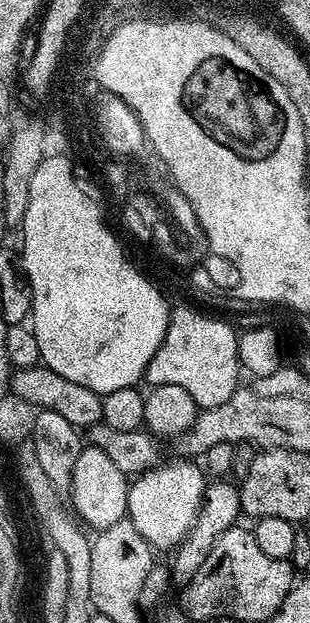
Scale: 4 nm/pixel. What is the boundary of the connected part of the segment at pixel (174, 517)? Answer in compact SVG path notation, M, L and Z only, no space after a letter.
M172 458L172 461L161 462L155 468L140 473L128 485L128 515L132 525L139 530L142 538L153 546L159 546L163 540L169 540L172 546L179 545L184 536L192 528L196 516L200 513L200 503L204 497L206 473L199 463L188 458Z

